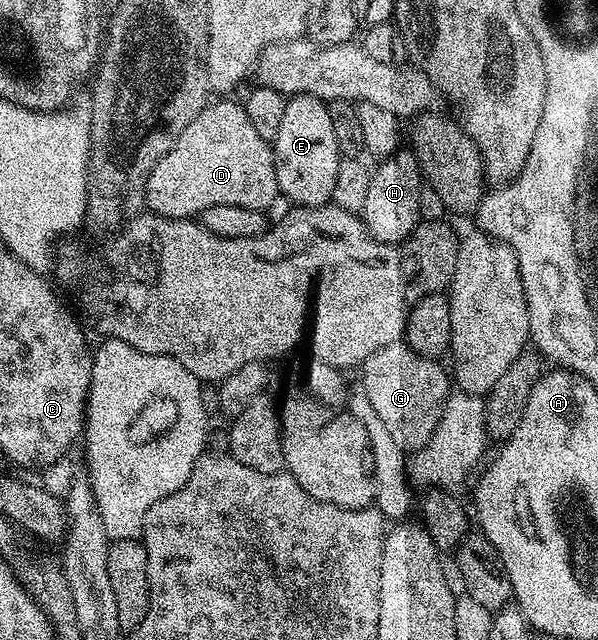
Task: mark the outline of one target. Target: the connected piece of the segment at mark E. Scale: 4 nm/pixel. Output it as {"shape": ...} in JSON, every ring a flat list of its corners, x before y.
{"shape":[[309,93,290,96,285,102,283,124,279,126,279,135,271,144,277,188,290,198,294,206,324,205,332,198,335,191,335,175,339,175,339,163,343,155,335,143,335,127,331,127,331,115,326,102,320,97,312,97]]}

